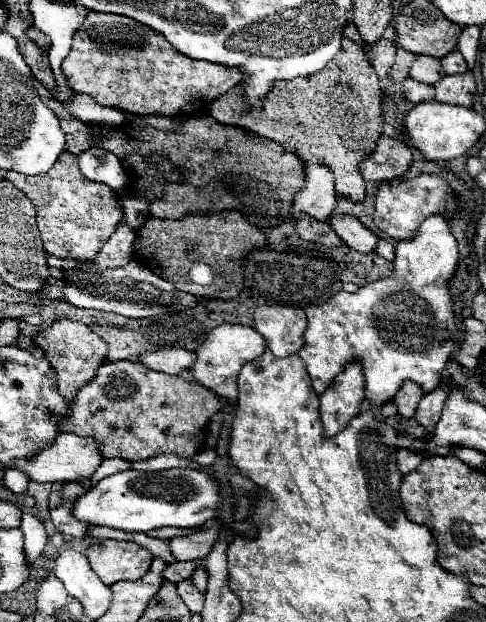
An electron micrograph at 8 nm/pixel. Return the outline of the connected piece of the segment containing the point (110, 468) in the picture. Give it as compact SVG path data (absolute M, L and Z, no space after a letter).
M105 458L105 461L99 465L97 473L91 477L91 485L89 487L97 485L101 479L105 479L105 477L109 477L113 473L127 471L127 469L131 469L131 463L129 461L121 458Z

